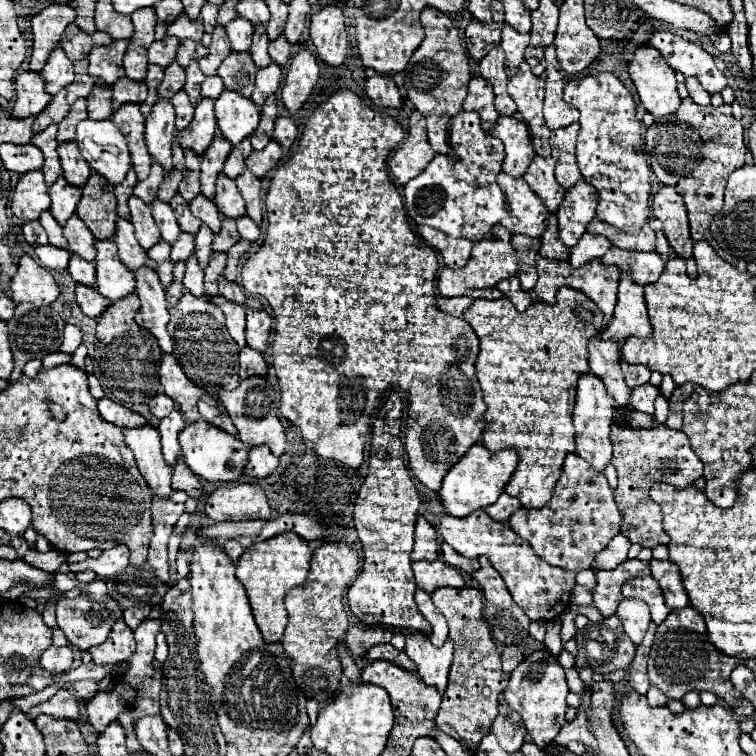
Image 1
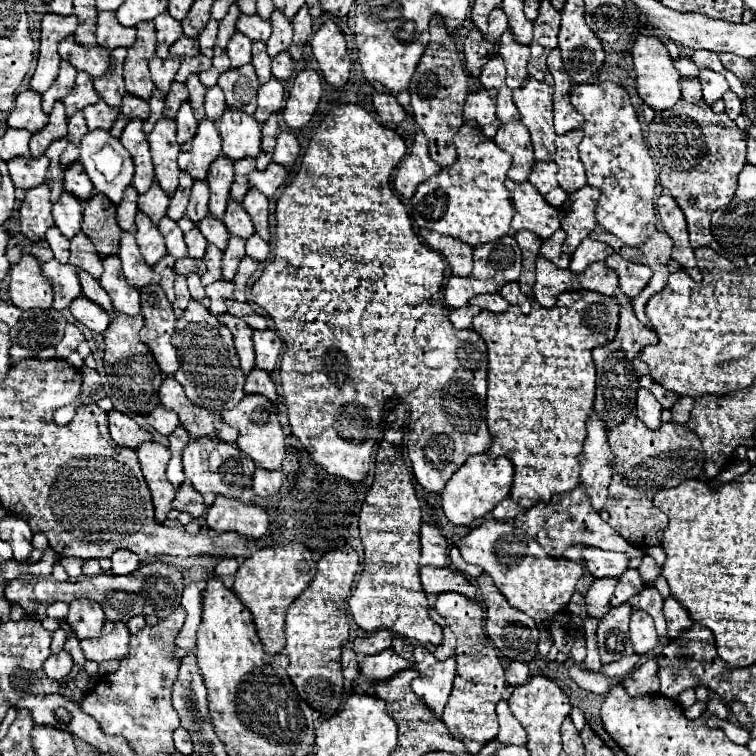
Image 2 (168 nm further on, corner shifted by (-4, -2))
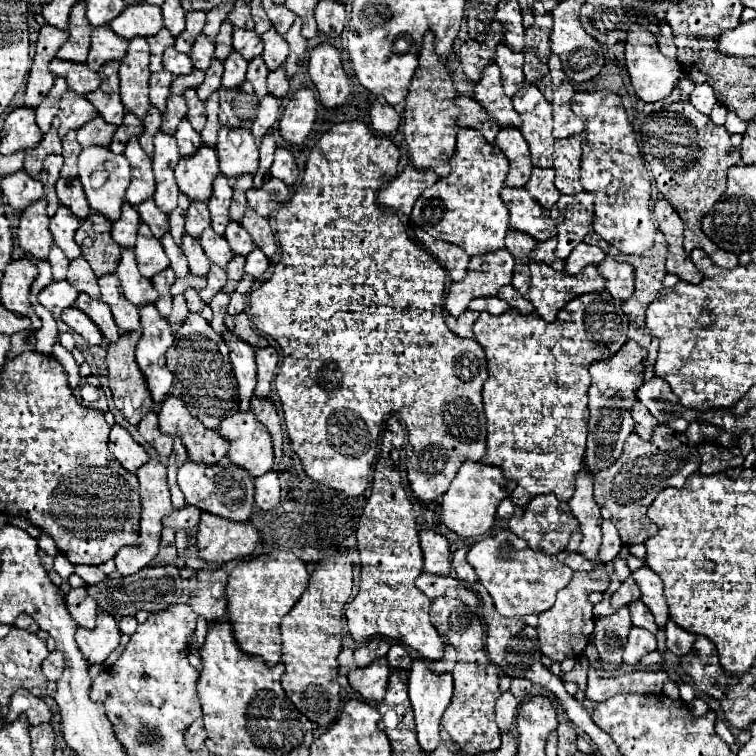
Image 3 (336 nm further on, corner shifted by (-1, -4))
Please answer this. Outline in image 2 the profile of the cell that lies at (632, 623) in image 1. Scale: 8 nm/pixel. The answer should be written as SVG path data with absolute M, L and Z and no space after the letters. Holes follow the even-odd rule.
M639 609L633 611L629 623L629 639L633 643L635 653L647 653L657 645L659 637L653 625L653 617L649 617L649 613L641 613Z

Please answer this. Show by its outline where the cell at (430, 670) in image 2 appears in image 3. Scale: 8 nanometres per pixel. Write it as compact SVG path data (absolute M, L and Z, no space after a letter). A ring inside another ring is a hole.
M414 661L412 669L410 669L410 679L408 679L408 691L410 691L410 701L412 701L412 709L414 709L414 719L416 719L416 735L418 735L418 743L420 749L424 753L430 753L438 747L440 743L440 717L444 713L444 709L448 707L450 699L452 699L452 675L450 673L442 673L436 675L432 673L424 661Z

